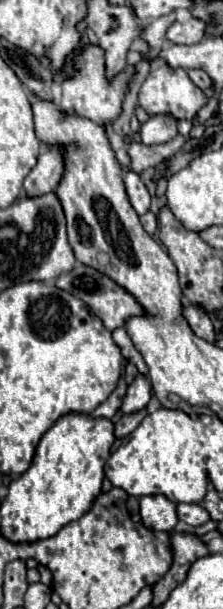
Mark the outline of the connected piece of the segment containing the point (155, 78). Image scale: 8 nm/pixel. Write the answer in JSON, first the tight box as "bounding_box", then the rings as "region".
{"bounding_box":[139,64,207,120],"region":[[[159,64],[155,70],[149,72],[141,90],[139,90],[139,104],[147,114],[171,114],[177,120],[193,120],[195,114],[207,104],[207,96],[197,88],[185,70],[171,68],[167,64]]]}

